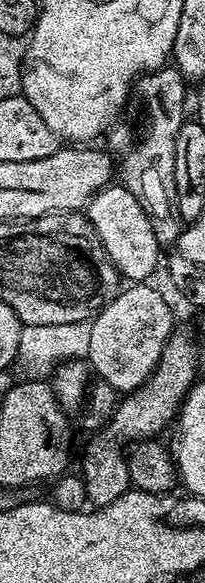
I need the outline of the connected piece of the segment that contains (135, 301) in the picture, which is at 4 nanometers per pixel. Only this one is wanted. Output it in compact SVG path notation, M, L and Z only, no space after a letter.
M132 283L121 288L113 301L92 318L88 331L87 360L99 377L106 379L106 383L116 388L117 394L127 395L139 385L143 385L159 363L162 347L174 328L174 322L167 309L167 299L152 286L152 283Z

